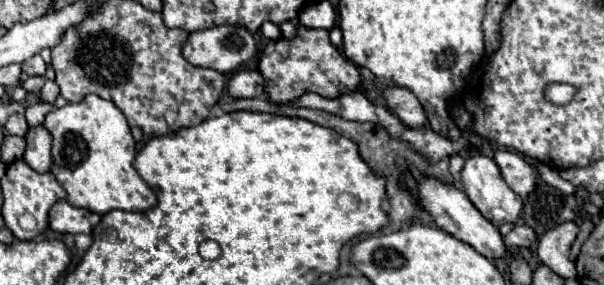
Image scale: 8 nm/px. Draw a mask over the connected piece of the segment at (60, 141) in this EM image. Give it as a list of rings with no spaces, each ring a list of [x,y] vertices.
[[[96,94],[78,104],[56,108],[44,120],[52,134],[52,174],[66,188],[68,202],[96,214],[110,210],[144,212],[158,204],[154,190],[138,176],[134,168],[136,142],[122,110]]]

